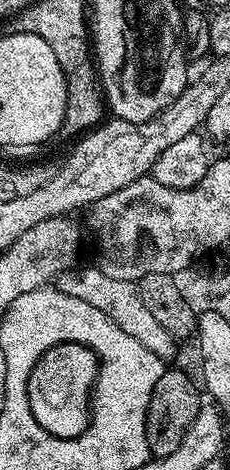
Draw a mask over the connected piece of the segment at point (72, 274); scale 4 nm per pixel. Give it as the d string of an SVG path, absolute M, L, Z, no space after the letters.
M93 264L83 267L82 270L77 269L70 268L64 270L62 274L58 274L55 279L57 289L75 296L75 300L87 300L87 304L91 304L91 308L99 308L99 312L103 312L103 316L107 316L112 322L119 324L119 328L123 328L123 332L127 336L135 336L135 340L139 340L139 344L143 344L143 348L155 352L155 356L159 356L163 360L169 360L173 354L175 340L169 335L167 328L162 328L152 318L151 312L143 304L143 300L139 300L136 282L114 280Z

